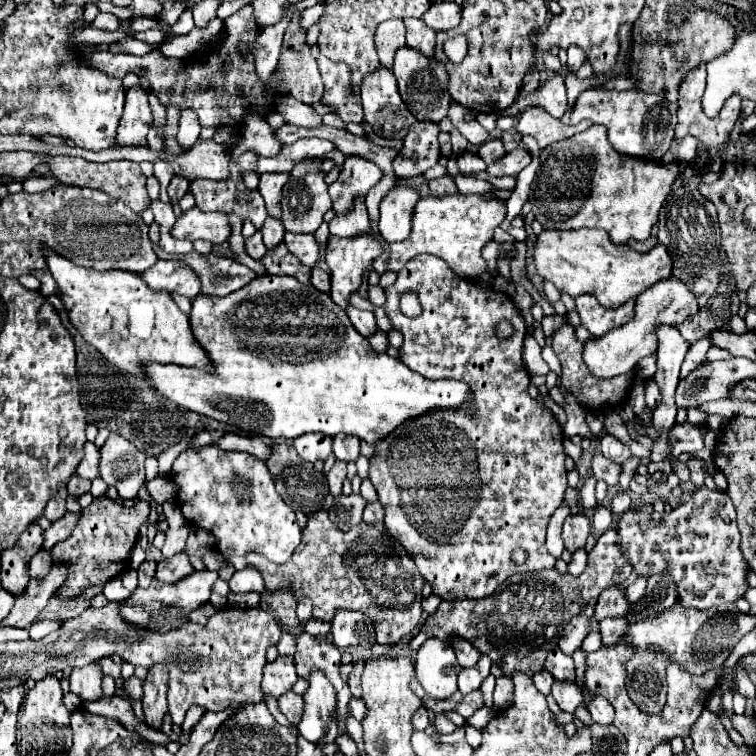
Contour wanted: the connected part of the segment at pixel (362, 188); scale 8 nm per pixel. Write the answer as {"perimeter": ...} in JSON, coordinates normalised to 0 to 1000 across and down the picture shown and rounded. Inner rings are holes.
{"perimeter":[[[459,206],[456,220],[446,235],[435,246],[435,257],[440,265],[440,278],[454,283],[454,278],[464,278],[470,262],[483,262],[485,254],[507,235],[507,228],[491,212],[475,206]]]}

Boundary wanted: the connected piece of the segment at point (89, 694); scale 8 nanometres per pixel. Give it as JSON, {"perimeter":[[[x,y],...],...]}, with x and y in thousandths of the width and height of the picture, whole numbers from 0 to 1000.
{"perimeter":[[[120,876],[110,884],[99,884],[91,894],[94,902],[94,915],[107,923],[107,929],[120,929],[120,926],[134,926],[136,913],[134,913],[134,881],[131,876]]]}

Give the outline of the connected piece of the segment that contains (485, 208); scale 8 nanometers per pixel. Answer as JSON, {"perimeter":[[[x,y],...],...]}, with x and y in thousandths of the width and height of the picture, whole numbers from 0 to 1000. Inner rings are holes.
{"perimeter":[[[597,257],[557,262],[546,283],[546,304],[538,317],[517,323],[515,357],[533,357],[533,352],[552,336],[575,336],[589,344],[607,368],[628,368],[644,360],[644,347],[636,339],[639,325],[652,315],[652,304],[668,291],[671,272],[660,262],[642,262],[636,257]]]}

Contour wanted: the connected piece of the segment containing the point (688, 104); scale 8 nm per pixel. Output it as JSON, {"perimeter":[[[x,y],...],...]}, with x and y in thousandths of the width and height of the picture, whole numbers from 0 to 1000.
{"perimeter":[[[933,85],[922,87],[914,98],[909,98],[909,103],[903,106],[901,116],[898,116],[898,146],[896,146],[896,156],[898,156],[898,164],[893,169],[893,180],[896,183],[903,183],[903,180],[919,180],[925,185],[925,190],[930,190],[930,198],[940,198],[940,196],[951,196],[954,190],[962,188],[975,156],[978,156],[978,148],[980,148],[980,130],[978,127],[970,127],[962,132],[962,138],[956,140],[956,146],[951,148],[948,156],[938,156],[930,151],[930,143],[927,143],[927,124],[930,124],[930,114],[933,114]]]}

